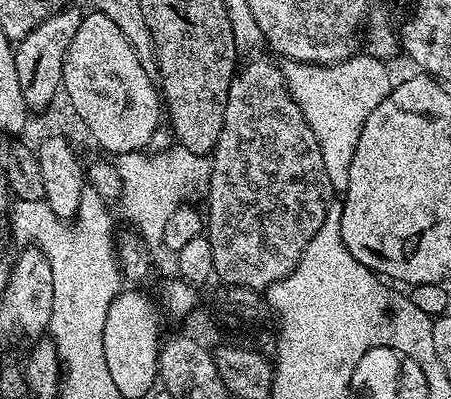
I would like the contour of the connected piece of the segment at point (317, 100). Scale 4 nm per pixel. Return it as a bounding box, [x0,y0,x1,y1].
[281,53,392,193]

